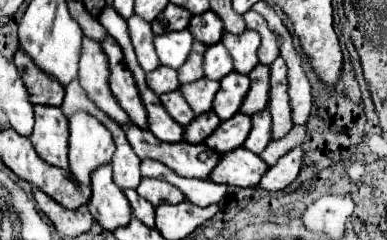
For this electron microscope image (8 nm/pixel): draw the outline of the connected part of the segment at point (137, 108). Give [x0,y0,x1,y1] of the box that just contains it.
[102,38,148,128]

